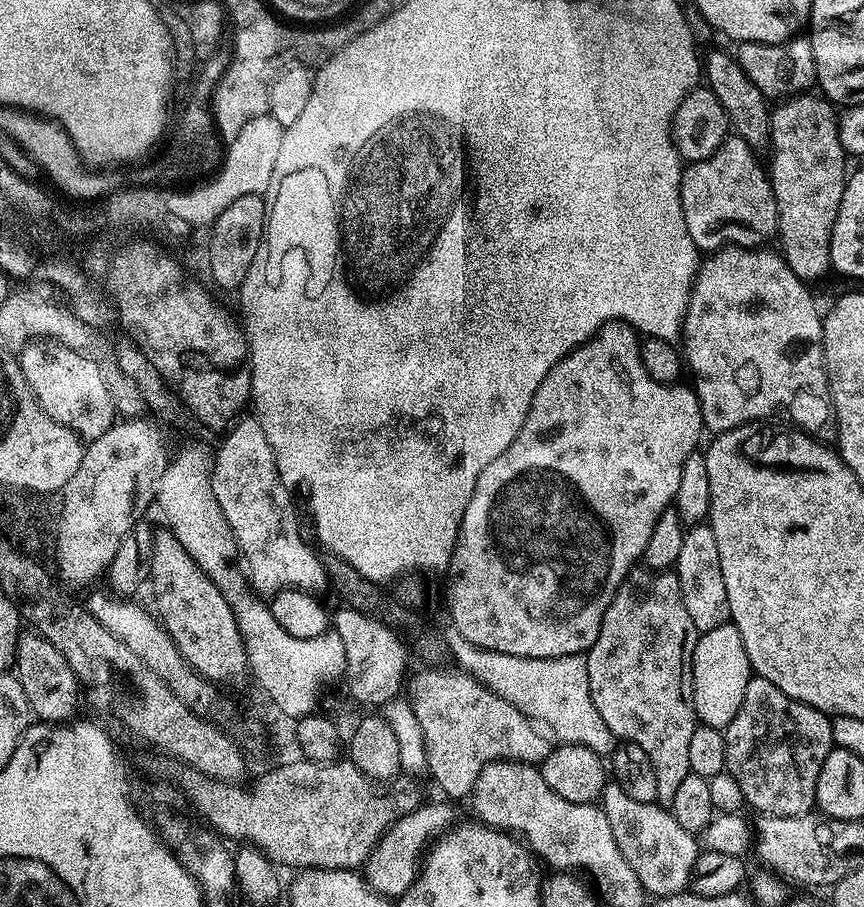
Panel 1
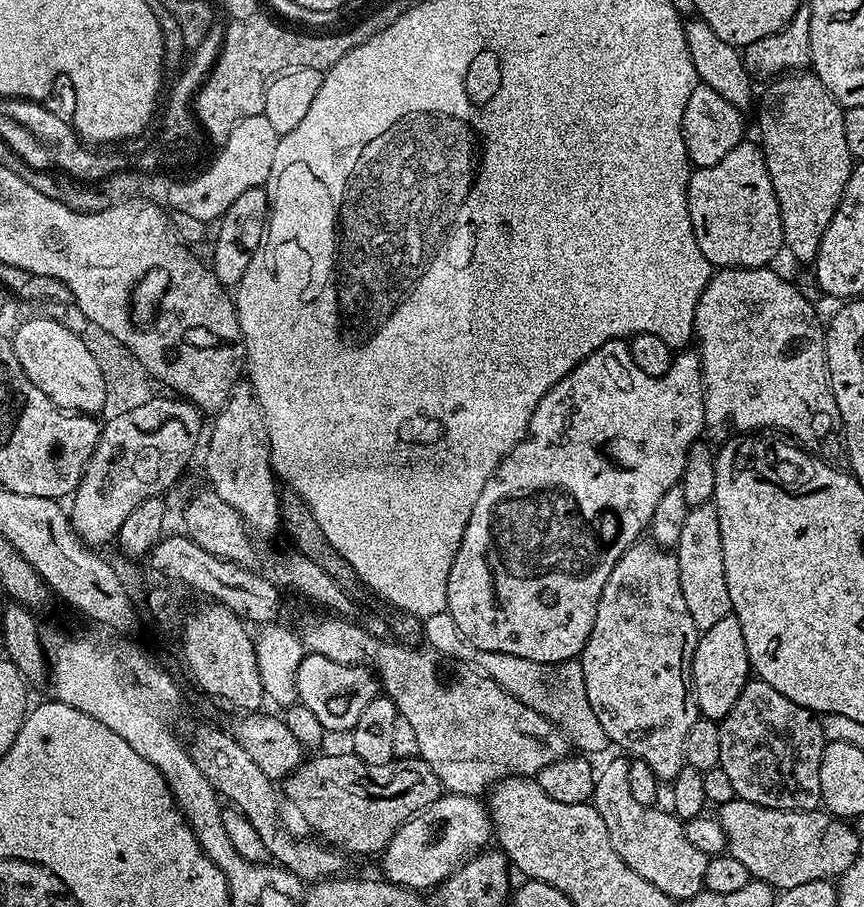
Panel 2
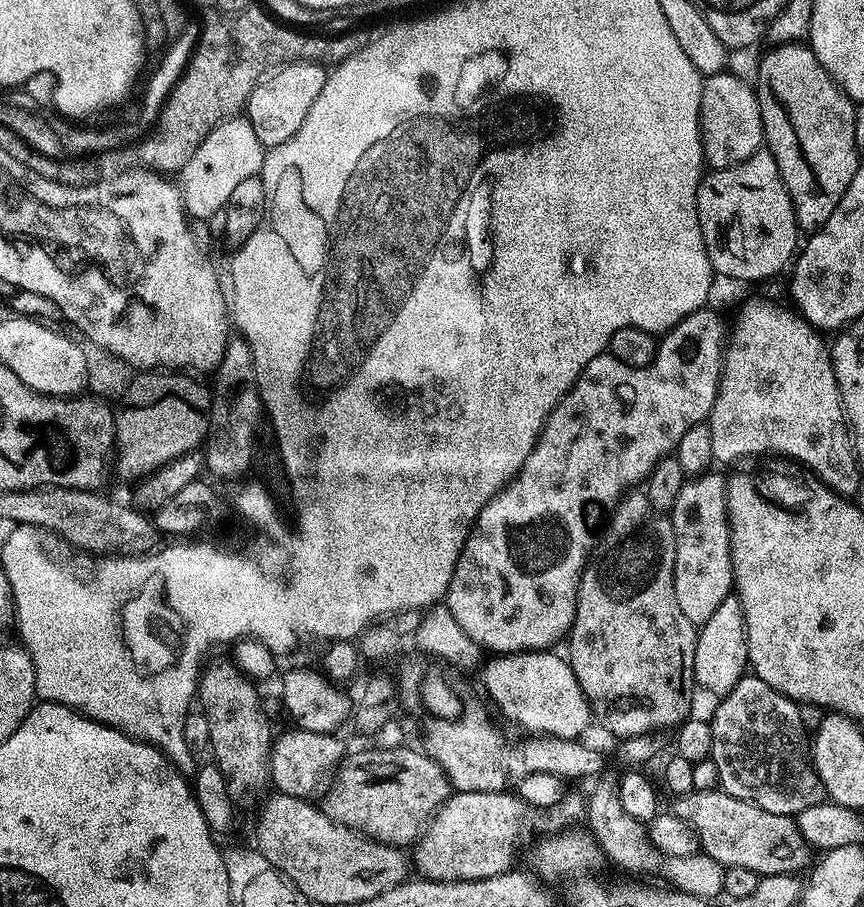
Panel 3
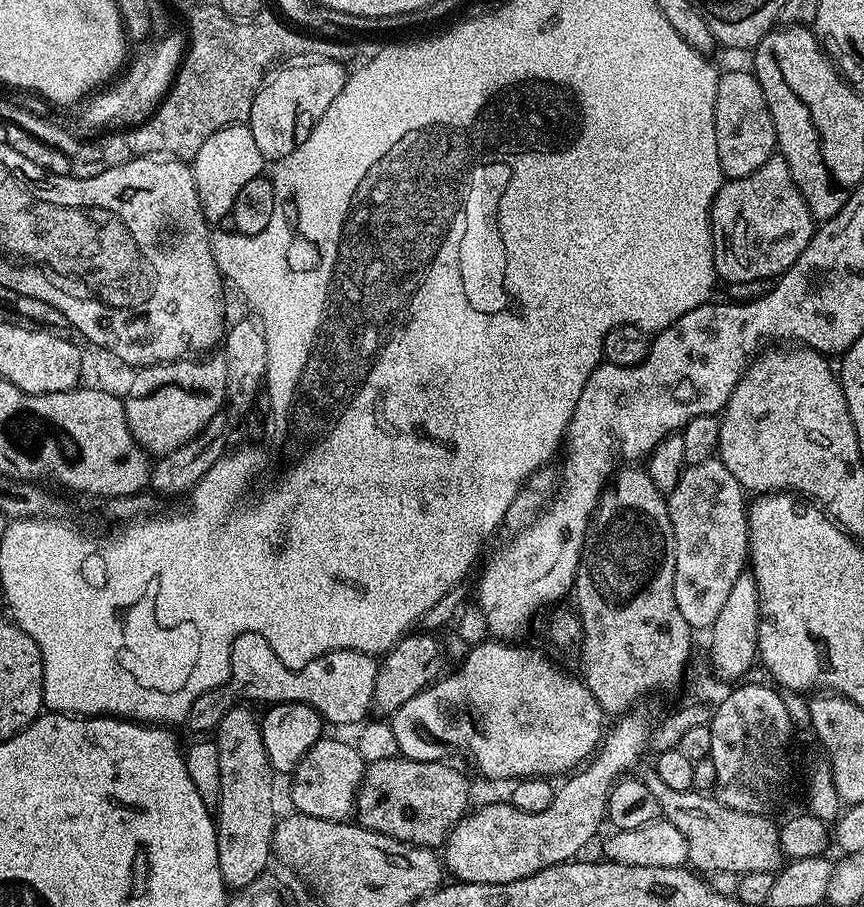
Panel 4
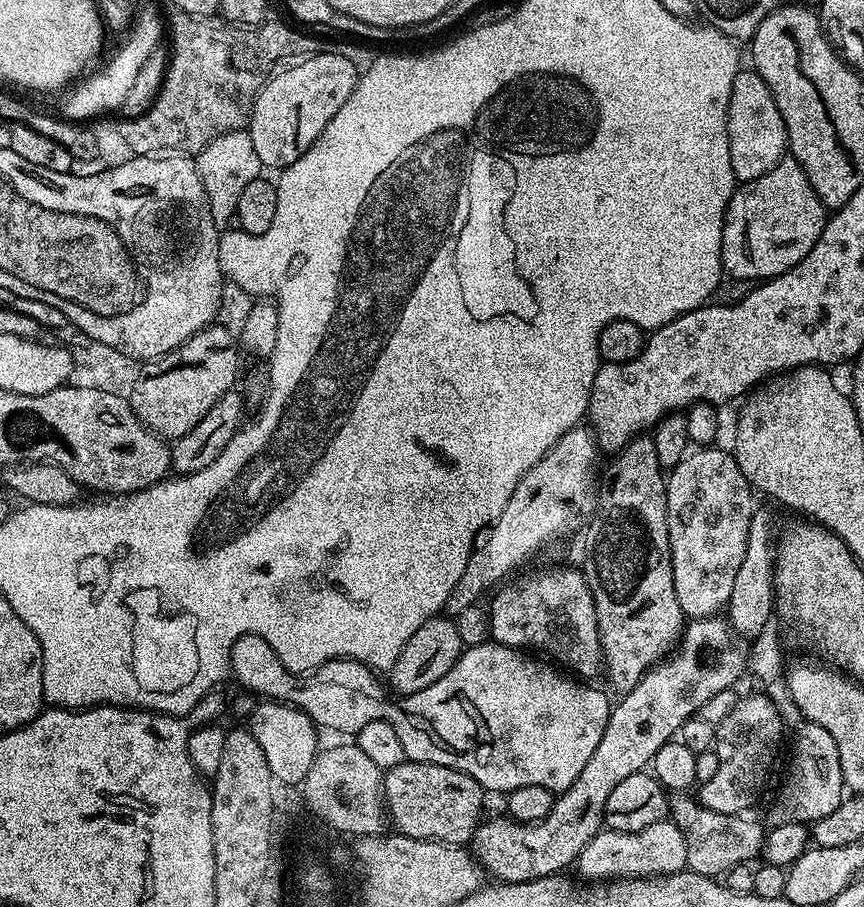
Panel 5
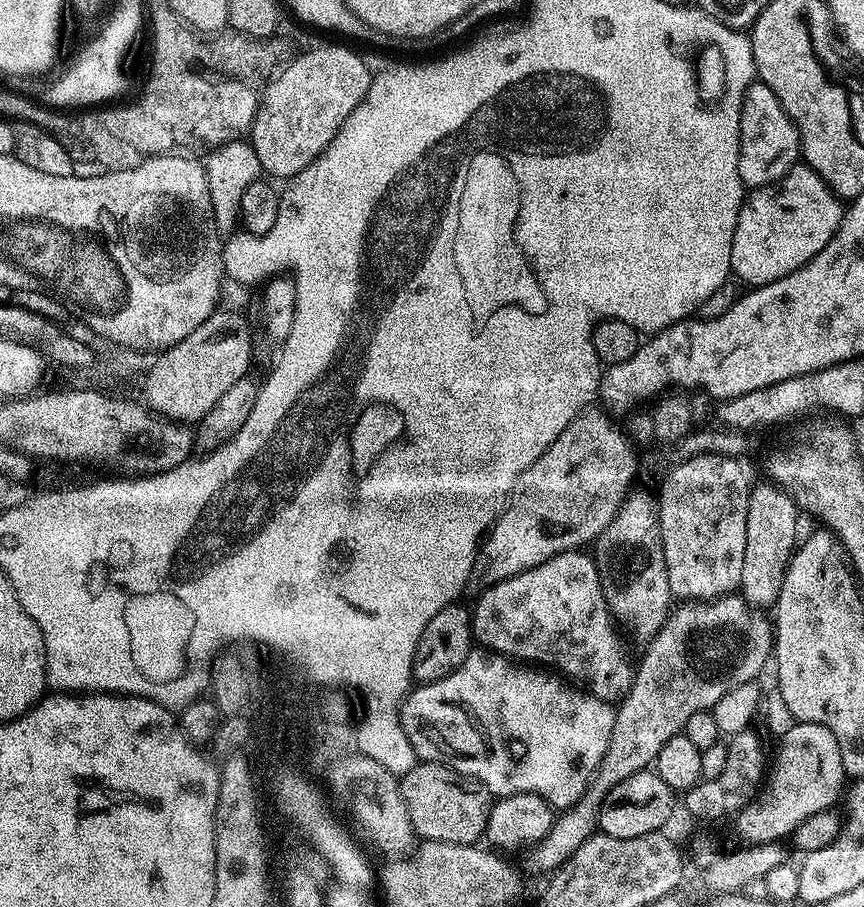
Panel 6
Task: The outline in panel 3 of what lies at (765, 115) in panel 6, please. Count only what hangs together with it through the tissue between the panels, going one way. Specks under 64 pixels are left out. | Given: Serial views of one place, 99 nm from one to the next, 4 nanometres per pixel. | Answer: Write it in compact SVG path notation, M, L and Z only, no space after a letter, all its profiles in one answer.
M725 70L713 76L704 76L702 86L702 102L700 103L700 141L704 147L704 162L709 169L729 168L738 162L746 162L755 152L761 151L764 144L764 127L762 126L762 110L758 106L756 89L751 83L731 76Z

